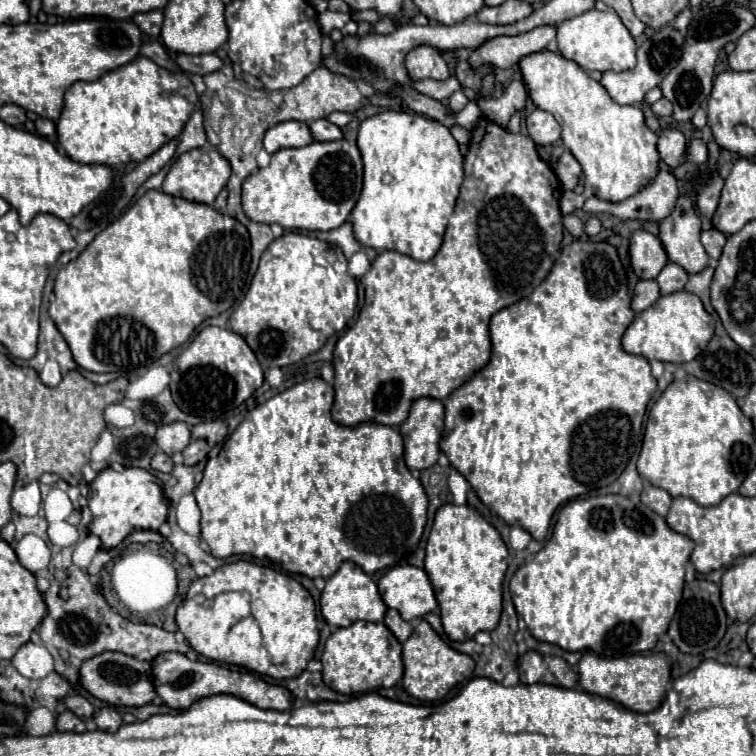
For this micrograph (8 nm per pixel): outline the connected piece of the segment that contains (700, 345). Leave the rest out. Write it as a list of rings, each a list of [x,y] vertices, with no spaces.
[[[674,292],[668,296],[660,296],[656,304],[652,304],[648,310],[640,312],[628,330],[622,336],[622,348],[628,354],[644,356],[646,360],[660,360],[660,362],[672,362],[672,364],[684,364],[694,360],[710,342],[714,334],[714,320],[704,310],[700,298],[690,292]]]

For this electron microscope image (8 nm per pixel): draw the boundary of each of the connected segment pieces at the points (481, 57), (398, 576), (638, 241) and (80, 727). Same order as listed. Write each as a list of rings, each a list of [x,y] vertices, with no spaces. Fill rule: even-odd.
[[[540,26],[520,36],[498,36],[478,46],[470,54],[468,64],[474,70],[478,70],[484,64],[506,70],[516,66],[524,56],[530,56],[534,52],[548,48],[554,40],[556,40],[554,26]]]
[[[394,566],[378,582],[378,592],[388,608],[396,608],[408,622],[416,622],[436,610],[432,584],[422,568]]]
[[[636,230],[630,236],[628,254],[630,254],[632,270],[640,280],[656,278],[658,272],[668,262],[668,256],[666,256],[666,250],[664,250],[662,242],[646,230]]]
[[[62,710],[62,712],[58,714],[56,730],[58,730],[58,732],[76,732],[76,734],[80,734],[80,732],[86,730],[86,724],[84,724],[84,720],[80,720],[74,712]]]

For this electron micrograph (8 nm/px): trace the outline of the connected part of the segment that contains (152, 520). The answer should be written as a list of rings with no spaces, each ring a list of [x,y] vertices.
[[[106,468],[98,472],[96,480],[90,484],[88,506],[92,510],[88,530],[100,538],[102,548],[106,550],[116,548],[134,530],[158,530],[168,516],[168,506],[158,478],[142,468],[124,468],[122,472]]]

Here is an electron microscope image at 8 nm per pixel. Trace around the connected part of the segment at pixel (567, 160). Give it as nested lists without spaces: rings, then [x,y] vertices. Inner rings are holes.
[[[564,150],[564,154],[560,156],[560,160],[558,160],[558,164],[556,164],[556,174],[558,174],[564,190],[574,190],[574,186],[576,186],[578,180],[580,180],[582,168],[580,168],[578,160],[572,156],[572,152]]]

